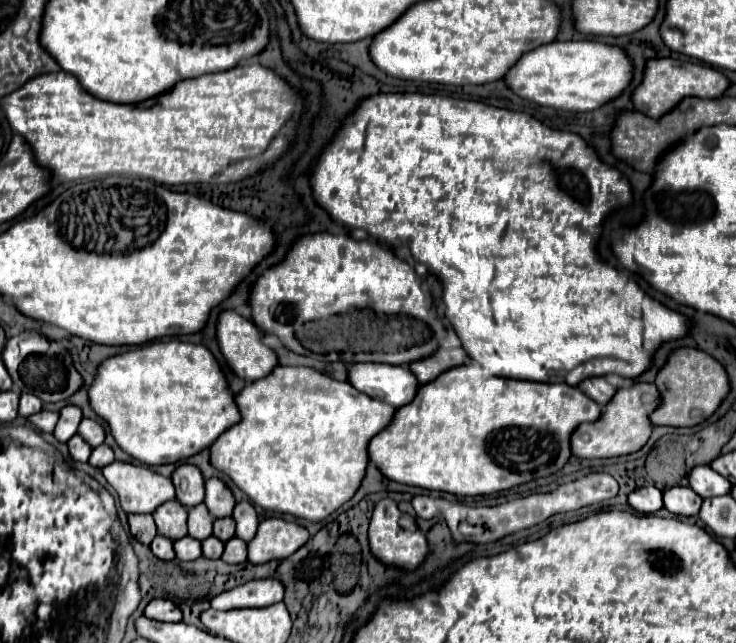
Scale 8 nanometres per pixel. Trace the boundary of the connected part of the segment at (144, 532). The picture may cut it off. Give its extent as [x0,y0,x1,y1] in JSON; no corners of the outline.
[128,515,156,545]

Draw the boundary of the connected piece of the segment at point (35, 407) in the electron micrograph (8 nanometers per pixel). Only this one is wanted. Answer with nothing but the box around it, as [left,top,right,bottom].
[18,393,42,417]

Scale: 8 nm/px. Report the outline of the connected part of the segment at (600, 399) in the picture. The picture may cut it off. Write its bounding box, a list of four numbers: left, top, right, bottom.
[578,377,616,405]

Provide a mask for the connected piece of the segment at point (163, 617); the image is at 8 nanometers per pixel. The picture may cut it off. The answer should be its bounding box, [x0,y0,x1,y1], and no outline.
[144,599,182,621]

